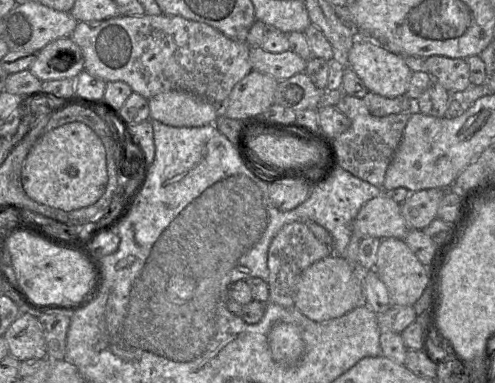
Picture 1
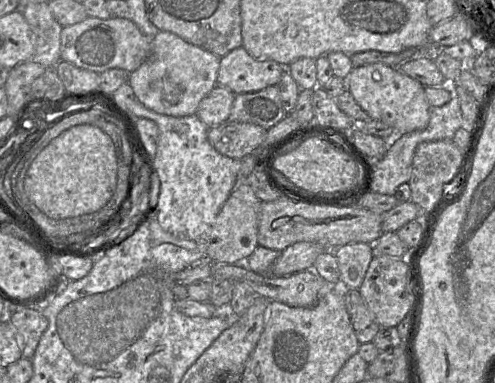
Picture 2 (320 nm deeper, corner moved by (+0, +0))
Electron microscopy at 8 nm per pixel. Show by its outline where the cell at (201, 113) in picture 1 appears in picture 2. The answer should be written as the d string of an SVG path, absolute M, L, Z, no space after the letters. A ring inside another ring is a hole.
M159 31L151 43L148 58L128 75L136 99L146 108L163 115L195 115L202 99L217 85L220 57L190 44L168 31Z

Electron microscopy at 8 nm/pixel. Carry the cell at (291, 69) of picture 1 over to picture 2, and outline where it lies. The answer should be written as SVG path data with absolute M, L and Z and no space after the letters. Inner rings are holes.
M242 46L220 58L217 85L235 95L253 93L276 86L286 68L273 60L258 60Z

